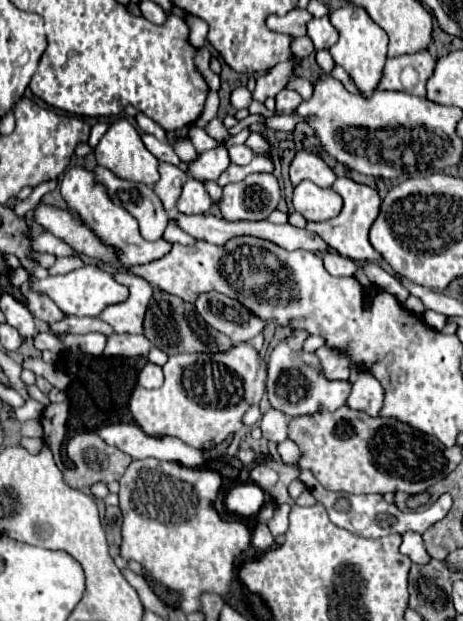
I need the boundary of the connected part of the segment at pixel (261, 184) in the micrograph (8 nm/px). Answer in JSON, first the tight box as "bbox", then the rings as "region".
{"bbox":[219,174,281,220],"region":[[[249,174],[235,186],[225,186],[219,202],[225,220],[265,220],[281,200],[273,174]]]}

